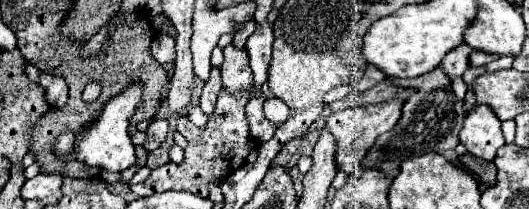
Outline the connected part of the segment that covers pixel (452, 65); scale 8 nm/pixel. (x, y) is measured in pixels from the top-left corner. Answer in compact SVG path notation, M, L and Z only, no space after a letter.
M464 44L464 46L460 46L460 50L452 50L452 54L446 54L446 58L444 58L444 62L442 62L442 70L444 70L444 74L450 78L450 80L454 80L454 78L460 78L460 76L464 76L464 72L468 70L468 56L470 56L470 52L472 52L472 48L468 46L468 44Z

